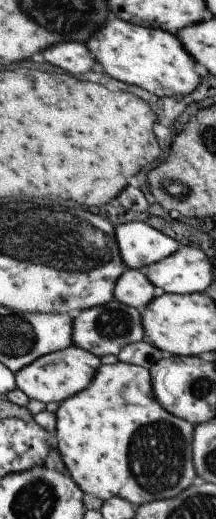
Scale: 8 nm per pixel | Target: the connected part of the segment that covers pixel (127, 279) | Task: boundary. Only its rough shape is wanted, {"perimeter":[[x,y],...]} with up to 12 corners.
{"perimeter":[[125,268],[112,291],[136,309],[163,294],[140,270]]}

